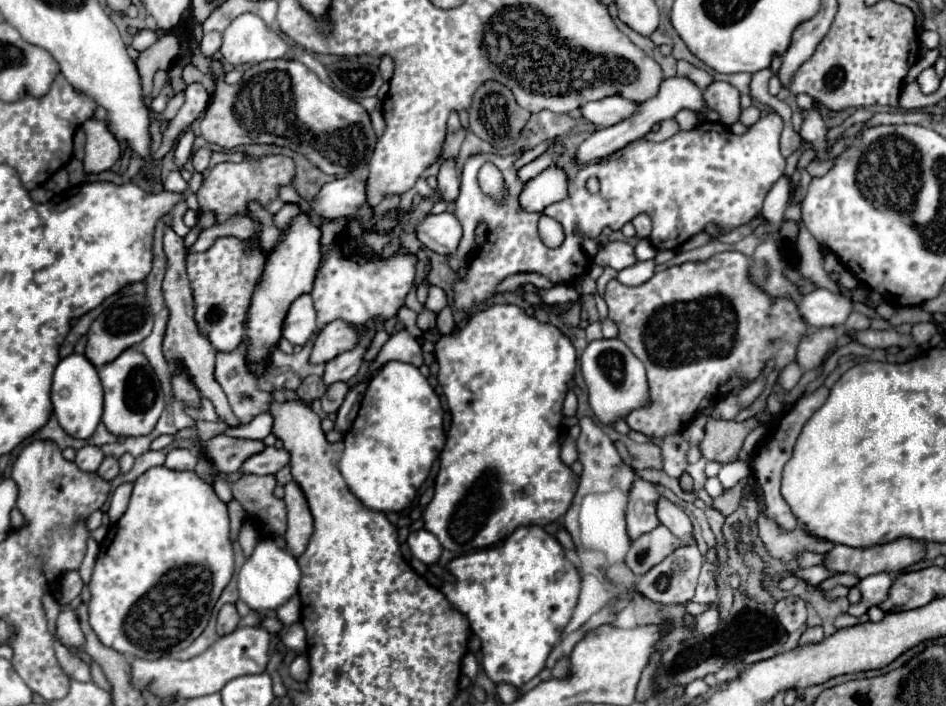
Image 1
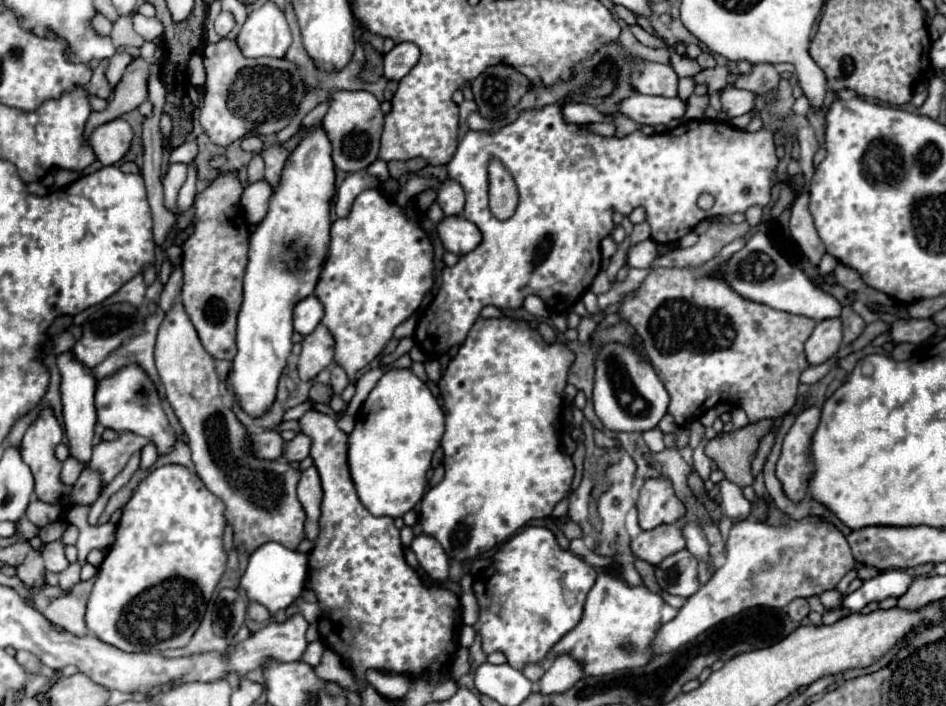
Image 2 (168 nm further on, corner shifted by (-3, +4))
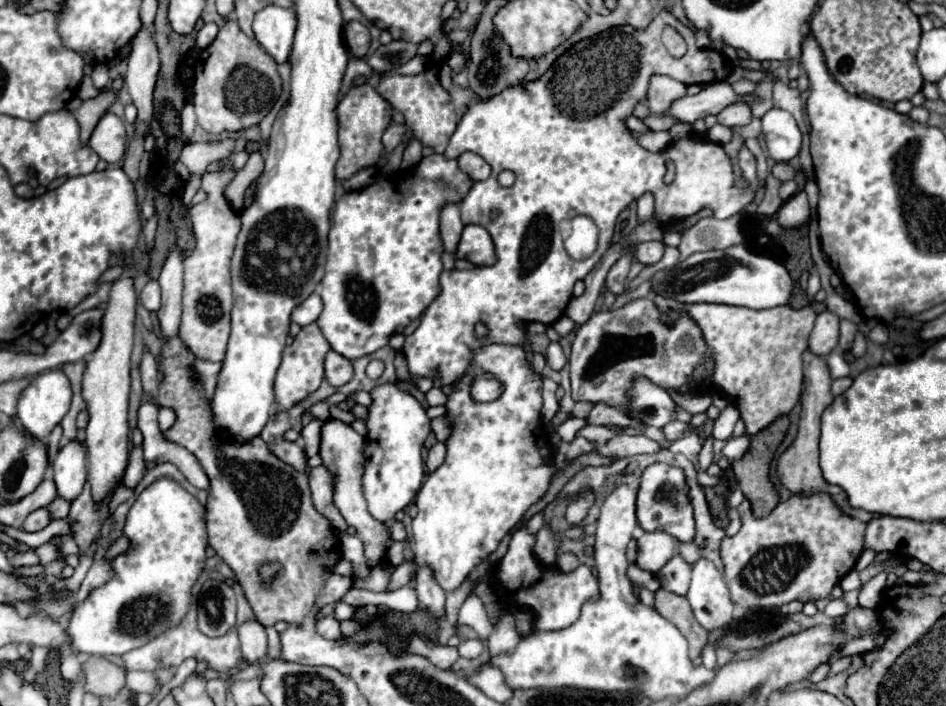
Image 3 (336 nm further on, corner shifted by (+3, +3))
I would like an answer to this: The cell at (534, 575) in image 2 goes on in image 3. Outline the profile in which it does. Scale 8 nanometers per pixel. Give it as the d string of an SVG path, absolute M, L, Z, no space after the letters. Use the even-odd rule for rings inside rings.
M518 529L512 535L508 553L496 567L494 585L500 593L500 599L506 605L516 605L518 609L530 609L536 613L536 631L556 631L572 625L580 617L580 607L586 601L598 599L598 581L592 575L590 567L580 565L572 573L562 573L558 567L540 565L534 557L534 543L536 537L530 535L526 529Z

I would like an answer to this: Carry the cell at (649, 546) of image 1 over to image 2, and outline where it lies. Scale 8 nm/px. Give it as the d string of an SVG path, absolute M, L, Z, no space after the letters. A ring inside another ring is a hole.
M662 524L652 530L642 530L630 544L632 554L652 566L662 562L662 558L682 550L686 546L678 524Z

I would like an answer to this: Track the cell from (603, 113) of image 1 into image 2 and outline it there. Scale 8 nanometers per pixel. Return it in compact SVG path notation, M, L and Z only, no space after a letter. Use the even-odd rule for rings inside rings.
M634 92L632 96L620 102L620 114L632 118L640 124L668 124L672 120L682 118L686 112L686 104L680 98L662 98L662 96L646 96Z

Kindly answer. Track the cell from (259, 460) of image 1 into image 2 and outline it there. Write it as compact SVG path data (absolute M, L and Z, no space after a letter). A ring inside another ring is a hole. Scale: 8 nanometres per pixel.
M296 434L294 440L284 444L284 460L302 462L310 452L310 438L304 434Z

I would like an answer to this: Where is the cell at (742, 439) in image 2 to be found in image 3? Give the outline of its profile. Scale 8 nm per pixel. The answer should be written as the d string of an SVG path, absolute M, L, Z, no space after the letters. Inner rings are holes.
M782 415L780 419L776 419L770 427L762 429L758 435L754 435L748 453L746 453L740 461L734 461L734 463L732 463L732 469L734 469L738 487L740 487L740 491L750 499L752 511L754 511L756 517L766 517L766 515L780 503L780 493L778 493L778 491L774 489L774 485L770 483L770 477L768 477L768 475L770 475L770 463L772 463L772 459L774 459L774 451L778 449L780 441L786 437L788 425L790 425L788 415Z

